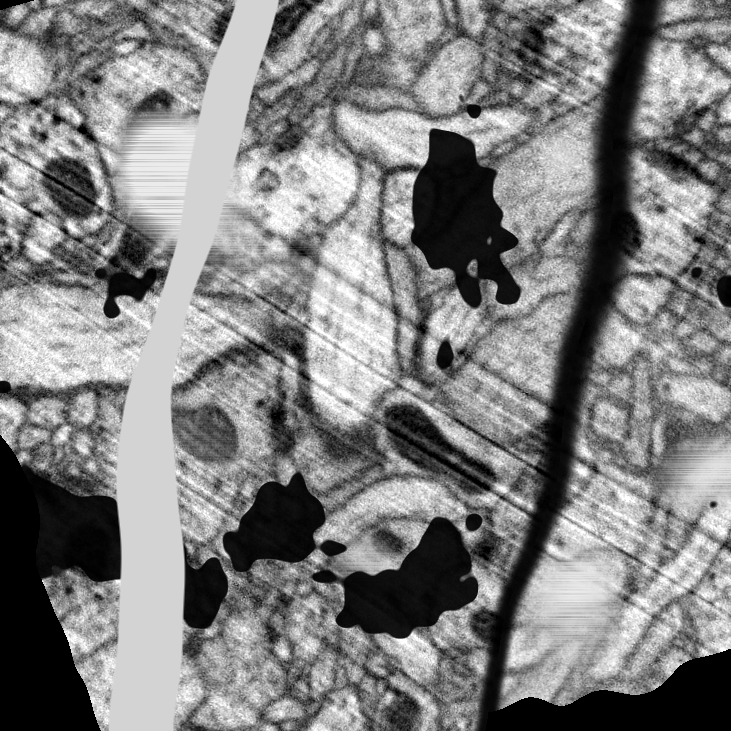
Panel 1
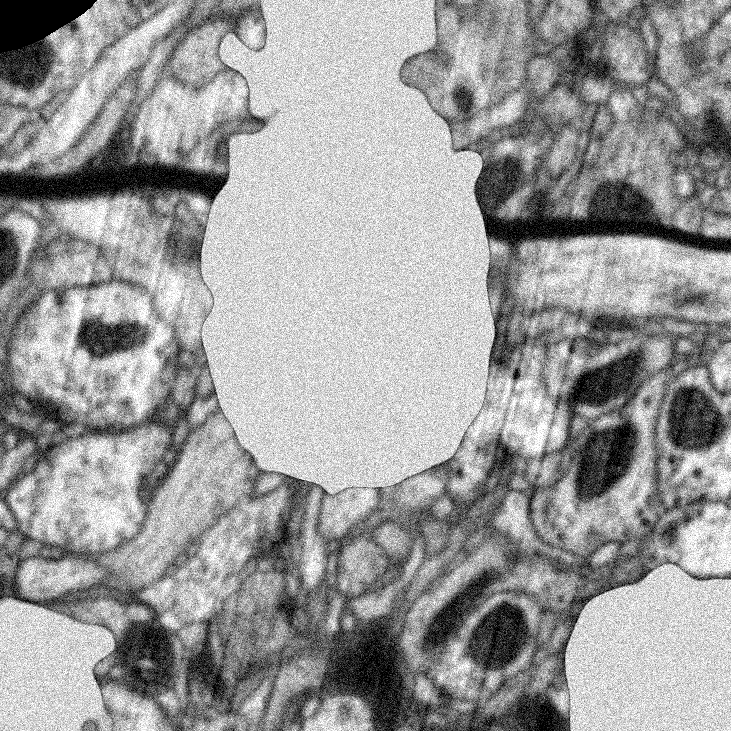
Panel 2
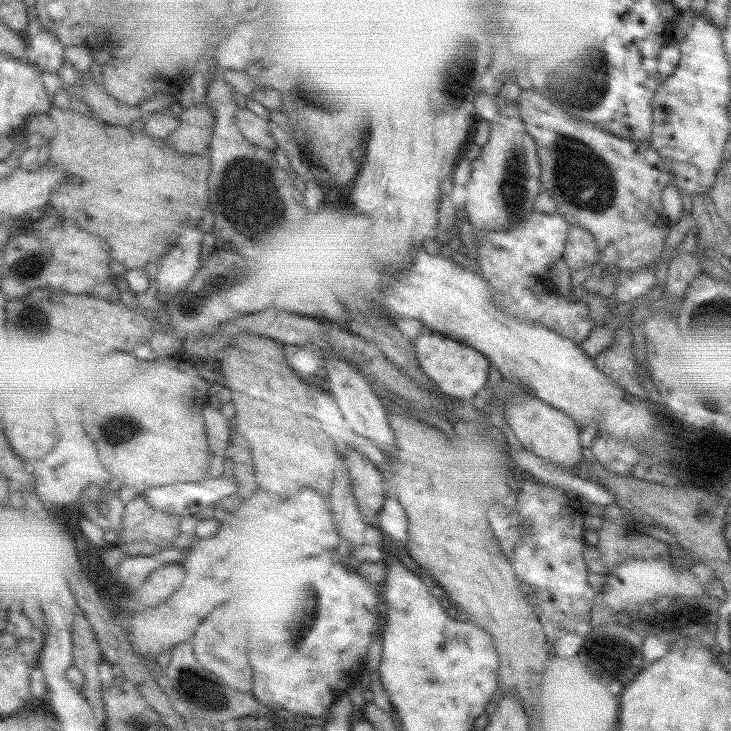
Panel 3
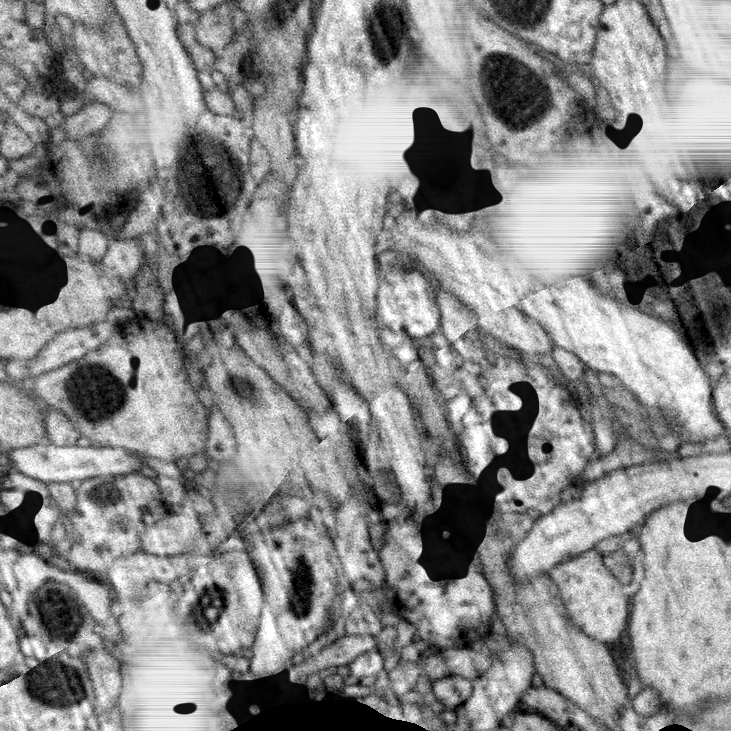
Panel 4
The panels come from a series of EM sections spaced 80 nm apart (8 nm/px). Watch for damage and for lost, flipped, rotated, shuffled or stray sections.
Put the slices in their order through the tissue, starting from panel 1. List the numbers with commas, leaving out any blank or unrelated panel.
1, 2, 3, 4

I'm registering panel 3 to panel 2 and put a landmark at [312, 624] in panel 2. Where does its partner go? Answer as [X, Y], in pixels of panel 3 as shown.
[659, 510]

